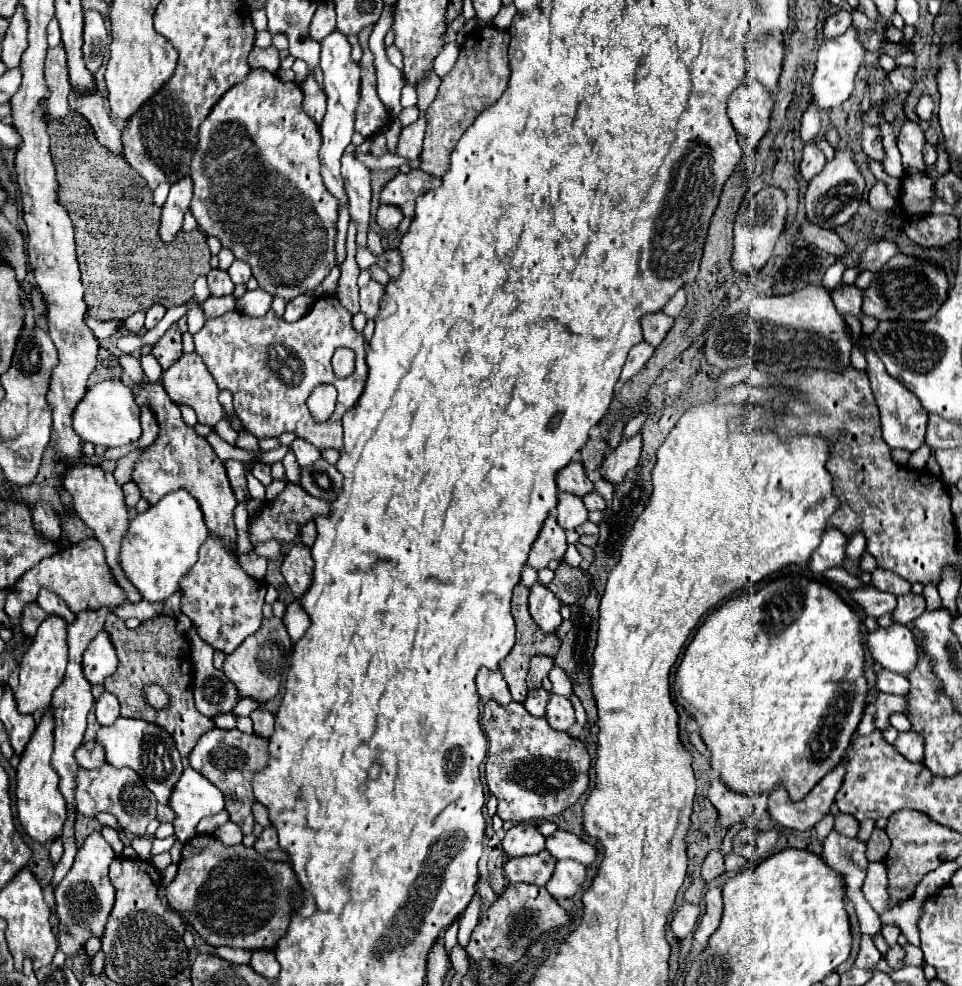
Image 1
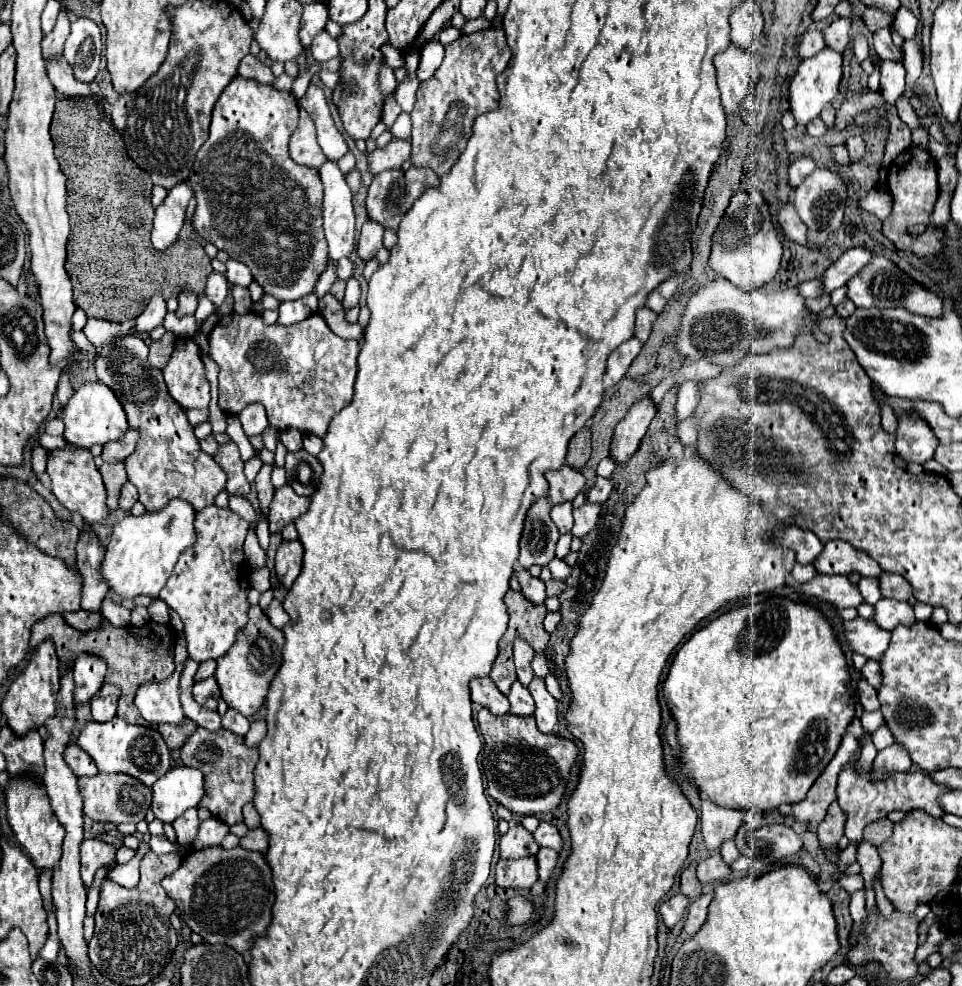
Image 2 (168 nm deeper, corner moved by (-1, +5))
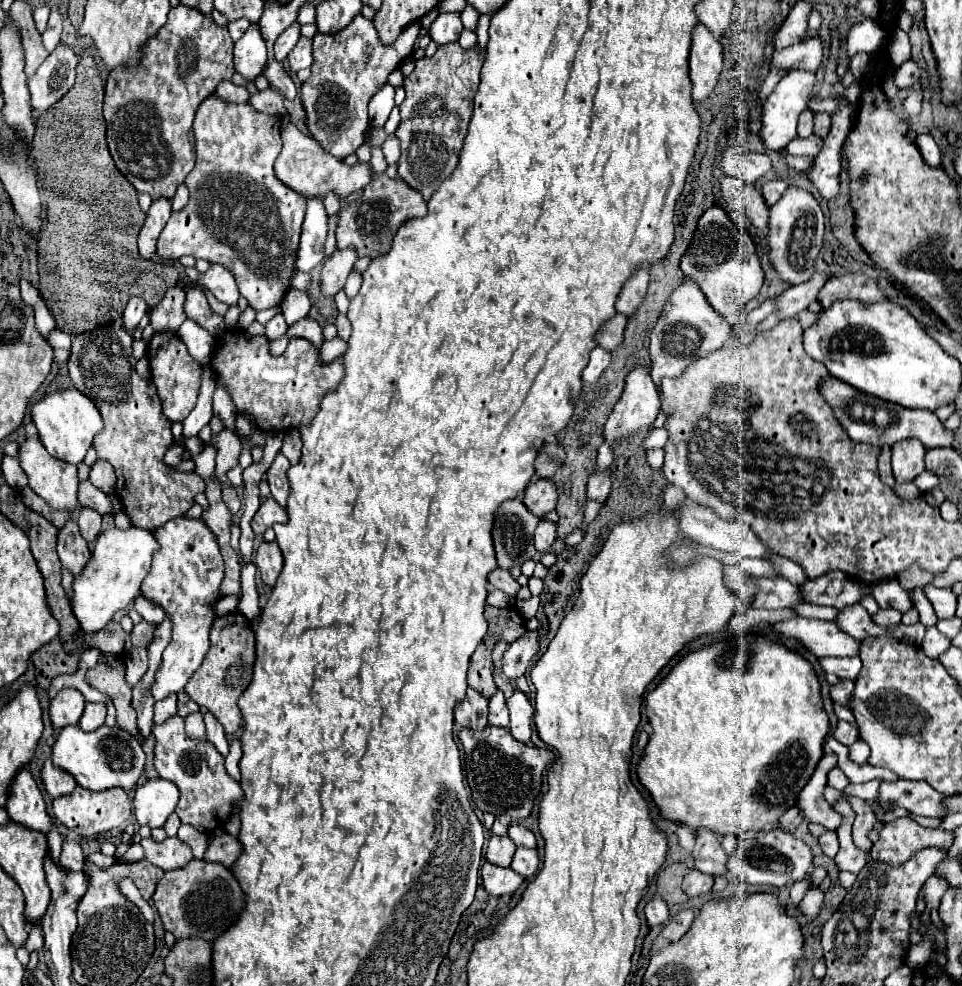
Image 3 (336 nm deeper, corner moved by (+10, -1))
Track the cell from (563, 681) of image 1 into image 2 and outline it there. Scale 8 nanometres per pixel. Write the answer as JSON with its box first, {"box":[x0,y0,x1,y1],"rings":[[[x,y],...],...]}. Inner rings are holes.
{"box":[532,654,550,680],"rings":[[[536,654],[534,662],[532,662],[532,670],[534,670],[534,676],[538,676],[542,680],[550,674],[550,666],[548,666],[548,660],[544,654]]]}

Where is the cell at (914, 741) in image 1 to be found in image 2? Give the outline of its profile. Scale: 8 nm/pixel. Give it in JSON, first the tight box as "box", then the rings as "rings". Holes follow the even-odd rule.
{"box":[872,742,912,774],"rings":[[[894,742],[892,746],[878,752],[872,768],[876,770],[876,774],[886,774],[886,772],[894,772],[894,770],[910,770],[912,760],[910,760],[908,750],[904,746],[900,746],[898,742]]]}

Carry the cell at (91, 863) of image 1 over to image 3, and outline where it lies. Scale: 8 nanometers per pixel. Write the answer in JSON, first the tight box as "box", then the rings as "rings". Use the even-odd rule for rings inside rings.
{"box":[59,842,85,872],"rings":[[[63,842],[59,862],[61,862],[63,868],[81,872],[81,870],[83,870],[83,862],[85,862],[85,856],[83,856],[81,846],[79,846],[77,842]]]}

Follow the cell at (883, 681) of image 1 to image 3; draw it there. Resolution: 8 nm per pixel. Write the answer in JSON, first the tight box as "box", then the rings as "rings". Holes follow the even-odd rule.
{"box":[819,656,861,680],"rings":[[[823,656],[823,658],[819,658],[819,666],[823,672],[833,672],[839,678],[855,680],[857,672],[861,670],[861,660],[859,660],[859,656],[845,656],[845,658]]]}

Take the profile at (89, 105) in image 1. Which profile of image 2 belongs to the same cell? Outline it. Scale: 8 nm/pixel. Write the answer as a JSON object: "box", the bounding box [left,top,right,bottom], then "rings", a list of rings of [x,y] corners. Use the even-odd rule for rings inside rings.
{"box":[48,58,98,98],"rings":[[[56,58],[56,62],[48,62],[48,78],[54,84],[56,92],[62,94],[64,98],[98,98],[96,92],[92,90],[92,86],[88,82],[80,82],[74,76],[74,70],[68,62],[64,62],[62,58]]]}

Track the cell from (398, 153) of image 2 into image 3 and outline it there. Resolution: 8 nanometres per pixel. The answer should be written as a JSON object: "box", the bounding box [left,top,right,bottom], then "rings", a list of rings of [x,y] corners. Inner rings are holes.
{"box":[275,124,373,200],"rings":[[[289,124],[281,132],[281,136],[283,136],[283,150],[275,160],[275,176],[297,194],[305,198],[325,198],[329,192],[335,192],[343,200],[345,196],[363,190],[371,182],[371,174],[373,174],[371,164],[359,162],[355,166],[347,166],[345,162],[323,152],[323,148],[313,138],[297,130],[293,124]]]}

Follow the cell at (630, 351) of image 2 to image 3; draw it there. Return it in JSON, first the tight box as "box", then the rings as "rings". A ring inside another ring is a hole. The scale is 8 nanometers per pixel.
{"box":[581,348,609,382],"rings":[[[593,348],[589,354],[589,362],[581,372],[581,382],[595,382],[607,366],[609,366],[609,352],[603,348]]]}

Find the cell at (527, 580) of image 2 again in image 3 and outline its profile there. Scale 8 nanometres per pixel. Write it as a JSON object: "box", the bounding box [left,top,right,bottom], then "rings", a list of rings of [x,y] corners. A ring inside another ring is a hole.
{"box":[489,568,521,598],"rings":[[[495,568],[493,572],[489,572],[489,584],[493,586],[493,588],[497,588],[497,590],[503,590],[505,594],[509,594],[509,596],[513,596],[515,598],[515,594],[517,594],[517,590],[521,588],[517,582],[515,582],[515,578],[509,574],[509,570],[503,570],[503,568]]]}

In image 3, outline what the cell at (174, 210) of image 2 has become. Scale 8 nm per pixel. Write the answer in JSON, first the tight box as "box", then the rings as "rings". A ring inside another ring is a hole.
{"box":[139,198,171,258],"rings":[[[159,198],[151,204],[147,212],[147,220],[139,232],[139,254],[143,258],[153,258],[155,256],[155,246],[161,230],[165,228],[167,220],[171,216],[171,202],[165,198]]]}

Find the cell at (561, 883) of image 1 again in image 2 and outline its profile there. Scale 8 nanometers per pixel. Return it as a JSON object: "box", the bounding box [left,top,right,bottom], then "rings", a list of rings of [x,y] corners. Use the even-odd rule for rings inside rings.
{"box":[538,848,558,882],"rings":[[[540,848],[538,854],[538,872],[540,872],[540,882],[548,882],[552,878],[552,872],[556,870],[558,864],[558,852],[552,848]]]}

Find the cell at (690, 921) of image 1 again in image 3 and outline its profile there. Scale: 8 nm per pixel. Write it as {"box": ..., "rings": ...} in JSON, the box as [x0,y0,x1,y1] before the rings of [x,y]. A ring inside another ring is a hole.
{"box":[645,896,669,926],"rings":[[[655,896],[645,904],[645,918],[649,926],[661,926],[669,920],[669,908],[665,900],[661,900],[661,896]]]}

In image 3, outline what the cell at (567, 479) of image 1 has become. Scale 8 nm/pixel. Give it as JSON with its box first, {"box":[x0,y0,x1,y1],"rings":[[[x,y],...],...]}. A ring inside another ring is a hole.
{"box":[523,478,557,518],"rings":[[[539,478],[537,482],[531,482],[523,492],[523,502],[537,518],[545,516],[549,510],[555,510],[557,504],[557,490],[553,488],[551,480]]]}

